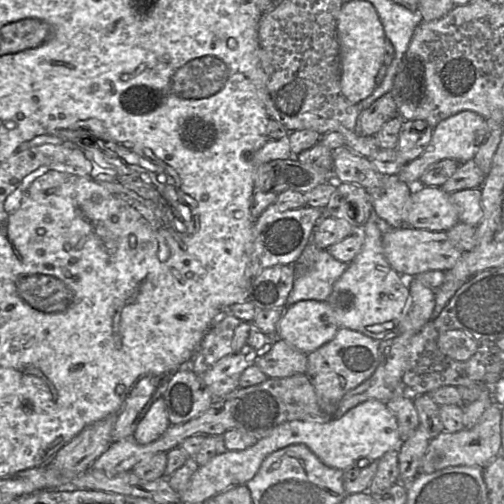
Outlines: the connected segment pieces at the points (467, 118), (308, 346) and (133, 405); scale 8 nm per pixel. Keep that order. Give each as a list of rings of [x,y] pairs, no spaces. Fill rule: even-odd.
[[[462,111],[441,121],[433,130],[432,139],[426,150],[415,160],[404,165],[398,177],[407,184],[415,184],[422,174],[434,163],[453,159],[458,163],[472,160],[487,135],[486,120],[473,111]]]
[[[302,300],[285,308],[276,338],[309,354],[331,341],[339,328],[335,313],[326,301]]]
[[[146,376],[135,384],[122,408],[117,413],[112,441],[118,441],[133,435],[138,423],[154,402],[150,399],[159,384],[159,379],[160,376]]]

